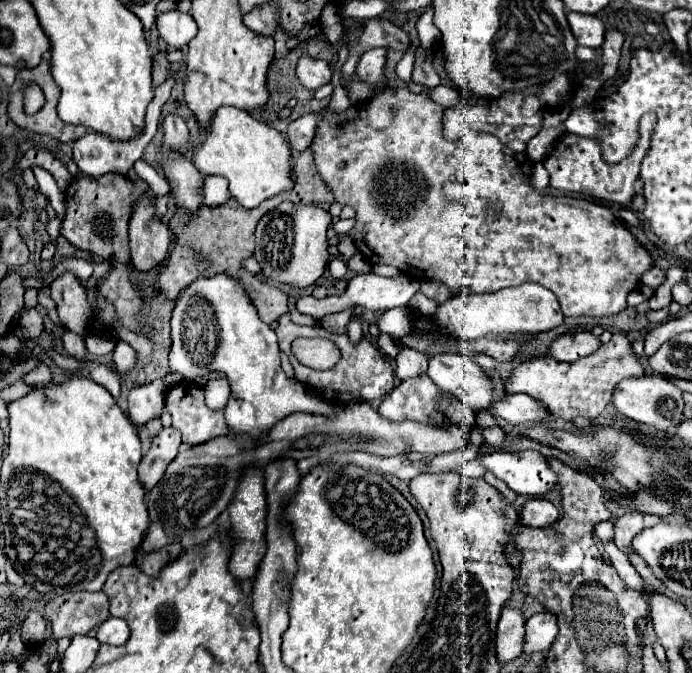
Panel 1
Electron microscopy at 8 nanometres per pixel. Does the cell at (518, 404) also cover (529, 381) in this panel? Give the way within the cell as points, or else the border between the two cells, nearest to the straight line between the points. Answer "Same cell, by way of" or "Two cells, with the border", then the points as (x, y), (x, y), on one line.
Two cells, with the border (507, 394), (517, 394), (517, 392), (528, 394), (530, 397), (544, 402), (553, 415)

